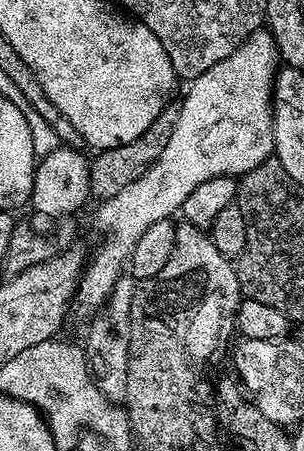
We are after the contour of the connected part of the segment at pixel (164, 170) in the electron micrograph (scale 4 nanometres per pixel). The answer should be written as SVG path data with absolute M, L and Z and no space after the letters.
M260 29L251 34L242 45L233 53L229 53L229 57L225 57L225 61L217 61L217 65L213 65L213 69L209 69L205 73L201 73L197 78L190 80L187 96L181 99L179 103L179 116L177 117L177 125L173 129L173 137L169 137L169 145L165 145L161 157L157 157L157 161L149 170L146 171L140 179L133 181L133 185L125 185L125 189L121 189L121 193L117 193L112 199L102 200L98 204L99 208L95 211L95 227L101 234L107 235L103 239L103 247L99 247L95 251L95 256L90 256L89 262L84 266L83 277L79 280L79 289L77 292L78 306L102 308L107 302L107 298L113 293L113 285L117 285L120 275L124 274L125 268L128 266L133 249L137 245L137 241L141 241L141 233L145 233L145 229L149 229L149 225L153 225L162 219L171 219L172 216L182 208L185 197L189 197L189 193L193 193L193 189L197 189L197 185L201 185L210 179L216 179L222 175L228 177L242 177L251 171L257 165L261 165L266 159L272 158L275 150L275 142L273 141L273 129L271 128L271 93L275 85L275 72L280 66L279 51L275 47L275 41L270 31Z

